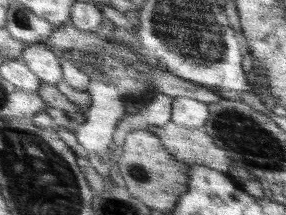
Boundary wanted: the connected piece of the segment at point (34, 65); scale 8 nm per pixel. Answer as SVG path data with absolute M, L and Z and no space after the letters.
M33 43L29 46L22 55L22 60L27 62L29 70L46 84L56 86L64 78L57 56L42 43Z

